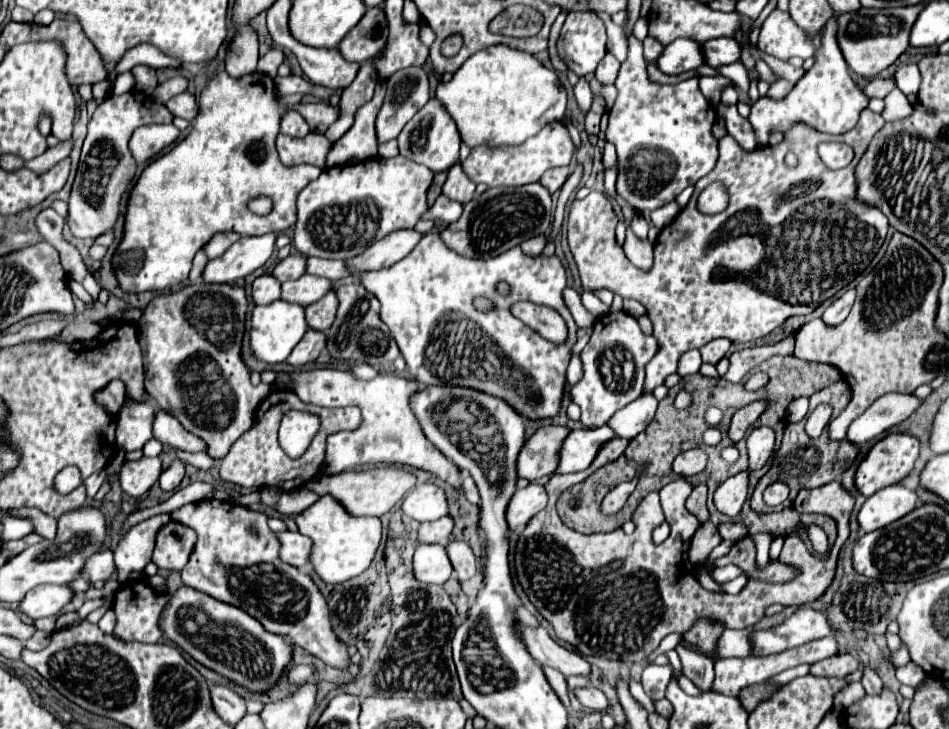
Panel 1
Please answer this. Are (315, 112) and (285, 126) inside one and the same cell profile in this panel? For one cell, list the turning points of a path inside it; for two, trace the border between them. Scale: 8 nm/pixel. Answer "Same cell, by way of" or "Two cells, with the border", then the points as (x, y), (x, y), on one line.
Two cells, with the border (292, 108), (293, 110), (299, 111), (302, 114), (302, 117), (304, 117), (304, 119), (308, 122), (311, 132)

